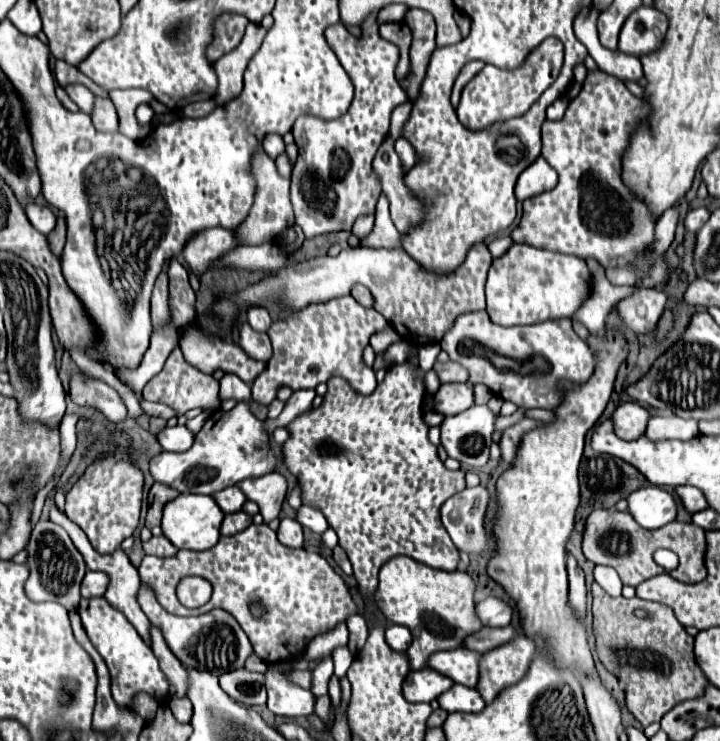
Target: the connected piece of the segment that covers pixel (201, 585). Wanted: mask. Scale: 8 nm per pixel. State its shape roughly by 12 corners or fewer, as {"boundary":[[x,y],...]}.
{"boundary":[[182,577],[176,591],[182,605],[200,607],[212,585],[202,577]]}

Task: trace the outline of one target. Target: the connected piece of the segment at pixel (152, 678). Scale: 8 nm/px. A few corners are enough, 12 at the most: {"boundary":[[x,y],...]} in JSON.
{"boundary":[[104,597],[82,599],[82,625],[104,657],[112,697],[156,703],[170,681],[138,631]]}

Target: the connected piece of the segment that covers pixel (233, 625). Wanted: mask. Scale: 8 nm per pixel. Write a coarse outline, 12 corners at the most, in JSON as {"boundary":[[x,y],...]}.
{"boundary":[[154,591],[138,603],[184,667],[222,675],[252,655],[224,609],[200,617],[164,611]]}

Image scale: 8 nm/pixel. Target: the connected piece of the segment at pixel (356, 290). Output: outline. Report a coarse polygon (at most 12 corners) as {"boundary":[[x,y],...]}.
{"boundary":[[354,285],[352,295],[360,305],[372,307],[368,288]]}

